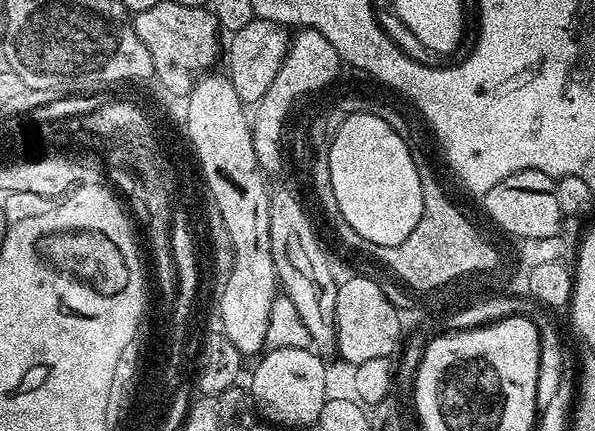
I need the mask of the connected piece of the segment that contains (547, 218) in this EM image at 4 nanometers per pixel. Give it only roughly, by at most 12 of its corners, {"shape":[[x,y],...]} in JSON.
{"shape":[[526,169],[482,197],[504,231],[561,234],[556,184]]}

